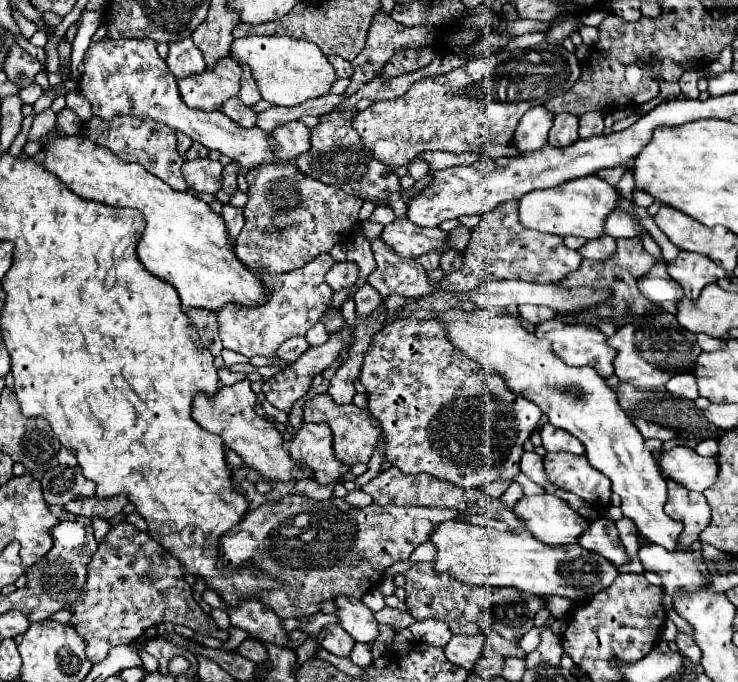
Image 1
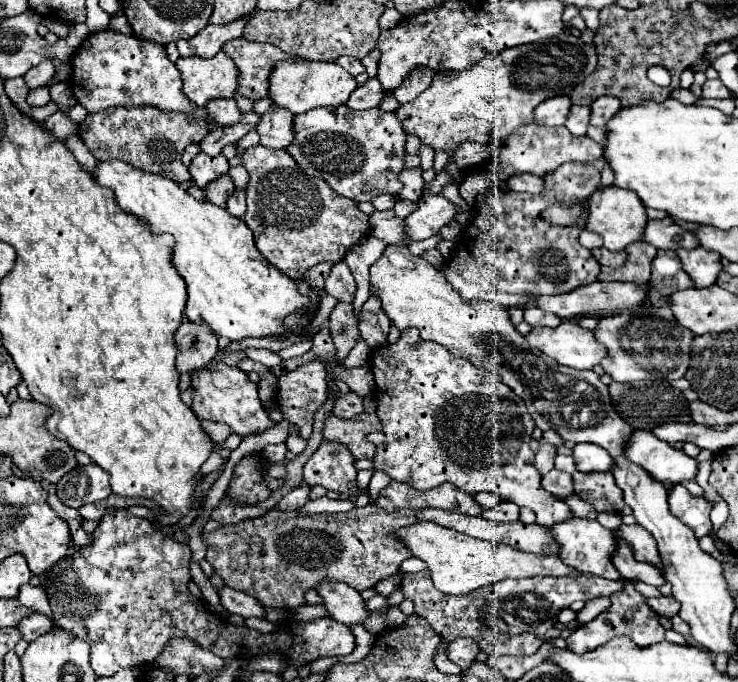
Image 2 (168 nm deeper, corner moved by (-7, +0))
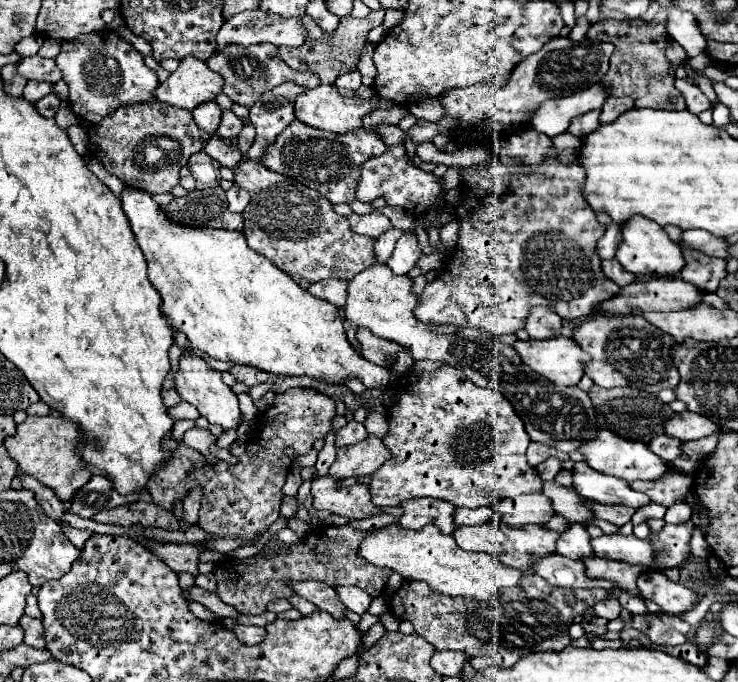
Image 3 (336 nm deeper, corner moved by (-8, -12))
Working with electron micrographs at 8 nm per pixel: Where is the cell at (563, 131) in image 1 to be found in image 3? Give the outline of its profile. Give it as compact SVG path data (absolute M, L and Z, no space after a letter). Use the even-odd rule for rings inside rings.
M590 110L590 112L582 114L582 116L576 116L576 118L572 120L568 132L570 132L572 136L586 138L588 134L592 134L592 132L600 126L600 122L598 122L598 114L600 114L600 110Z

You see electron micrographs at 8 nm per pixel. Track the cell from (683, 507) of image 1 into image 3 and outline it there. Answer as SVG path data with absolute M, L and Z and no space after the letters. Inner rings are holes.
M666 524L656 536L652 536L652 546L656 552L656 568L674 568L684 562L690 554L690 540L694 534L694 524Z

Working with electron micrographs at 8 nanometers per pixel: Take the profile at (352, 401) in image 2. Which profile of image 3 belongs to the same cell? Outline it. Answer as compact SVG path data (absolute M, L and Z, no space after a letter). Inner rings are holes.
M348 420L348 424L338 430L336 434L336 446L350 446L350 444L356 444L360 440L364 440L368 436L364 424L358 424L356 420Z

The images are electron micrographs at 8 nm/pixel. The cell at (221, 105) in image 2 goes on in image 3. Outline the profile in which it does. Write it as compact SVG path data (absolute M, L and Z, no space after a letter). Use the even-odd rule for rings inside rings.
M208 102L208 104L200 104L200 108L194 108L192 110L192 116L194 116L194 122L206 130L208 134L216 132L220 120L222 120L222 108L216 104L216 102Z

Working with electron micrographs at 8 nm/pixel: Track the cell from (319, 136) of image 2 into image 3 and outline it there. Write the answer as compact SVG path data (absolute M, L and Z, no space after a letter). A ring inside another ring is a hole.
M294 120L276 138L276 144L268 148L268 156L260 158L260 162L274 172L280 172L288 178L302 182L308 188L318 190L332 204L340 204L356 200L356 188L360 182L362 164L374 156L382 156L386 150L388 144L380 138L376 128L358 128L354 132L334 134L300 124L300 120Z

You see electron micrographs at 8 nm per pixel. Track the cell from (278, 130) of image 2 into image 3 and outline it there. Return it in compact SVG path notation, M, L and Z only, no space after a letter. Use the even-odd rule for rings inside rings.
M280 84L264 92L264 96L260 96L260 100L250 108L250 122L256 128L256 140L250 146L246 158L264 156L266 148L274 144L276 136L288 128L292 122L294 100L300 92L304 92L304 88L298 84Z

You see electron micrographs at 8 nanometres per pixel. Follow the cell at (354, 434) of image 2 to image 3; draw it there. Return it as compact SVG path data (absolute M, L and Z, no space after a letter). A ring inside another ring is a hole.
M370 434L366 440L352 446L342 446L336 450L336 460L330 466L330 476L350 478L350 476L370 476L388 460L388 448L384 442Z

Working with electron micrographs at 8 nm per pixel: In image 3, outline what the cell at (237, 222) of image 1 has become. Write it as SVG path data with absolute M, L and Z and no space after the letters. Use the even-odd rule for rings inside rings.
M236 184L226 192L226 196L228 196L228 210L236 212L236 214L242 214L244 208L246 208L246 204L248 204L248 200L250 200L248 192L242 190L242 188L238 188Z

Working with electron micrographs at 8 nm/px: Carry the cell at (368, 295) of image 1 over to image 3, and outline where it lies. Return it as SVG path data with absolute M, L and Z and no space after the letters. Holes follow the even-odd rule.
M358 328L358 340L362 346L362 356L378 366L390 366L396 352L402 350L396 342L380 340L372 332L368 332L368 328Z

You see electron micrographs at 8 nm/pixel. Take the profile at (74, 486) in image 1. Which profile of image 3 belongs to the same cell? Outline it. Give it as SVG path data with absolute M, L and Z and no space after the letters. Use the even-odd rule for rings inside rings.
M92 476L88 480L88 484L84 484L80 490L76 490L72 500L68 502L66 512L78 514L82 518L92 518L100 510L116 508L116 506L126 504L126 502L136 502L140 498L142 498L140 494L122 496L122 494L114 492L112 482L106 476Z

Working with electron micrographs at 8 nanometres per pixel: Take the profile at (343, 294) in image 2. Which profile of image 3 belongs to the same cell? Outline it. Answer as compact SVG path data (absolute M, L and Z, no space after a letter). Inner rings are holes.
M328 278L322 282L314 282L308 286L308 292L316 298L322 298L330 304L334 304L336 308L344 308L346 304L346 288L348 282L346 280L338 280L338 278Z

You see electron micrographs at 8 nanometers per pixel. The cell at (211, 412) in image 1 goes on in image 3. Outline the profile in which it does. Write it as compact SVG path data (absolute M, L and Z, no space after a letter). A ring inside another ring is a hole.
M188 350L182 358L180 358L180 368L176 372L176 390L180 392L182 400L192 402L200 416L204 416L210 424L218 424L222 426L222 430L230 430L230 428L238 428L242 424L242 412L238 408L238 396L232 392L230 386L226 386L222 382L222 372L212 370L200 356L198 352Z

